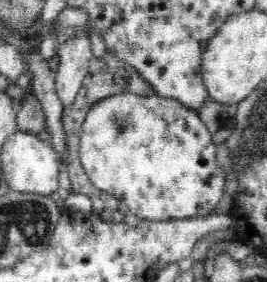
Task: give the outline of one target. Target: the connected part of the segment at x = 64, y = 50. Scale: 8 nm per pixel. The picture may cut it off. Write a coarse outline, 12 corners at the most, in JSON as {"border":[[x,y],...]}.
{"border":[[84,31],[60,46],[56,95],[72,107],[93,56]]}

